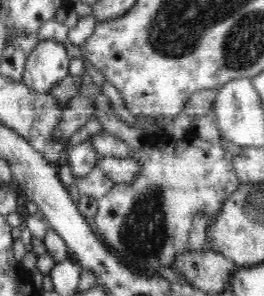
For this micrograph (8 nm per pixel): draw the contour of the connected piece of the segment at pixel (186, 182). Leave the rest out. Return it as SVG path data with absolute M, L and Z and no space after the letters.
M173 139L169 143L159 143L153 147L143 147L133 150L129 159L135 159L141 169L135 180L129 183L118 183L97 200L98 211L95 215L94 230L101 241L119 255L119 258L129 267L154 276L154 269L161 265L171 267L175 256L187 249L188 234L193 227L193 219L200 210L208 211L208 216L216 211L221 213L224 201L232 195L240 184L233 167L235 156L231 151L225 151L218 143L209 143L205 139L195 139L195 143L184 139Z

